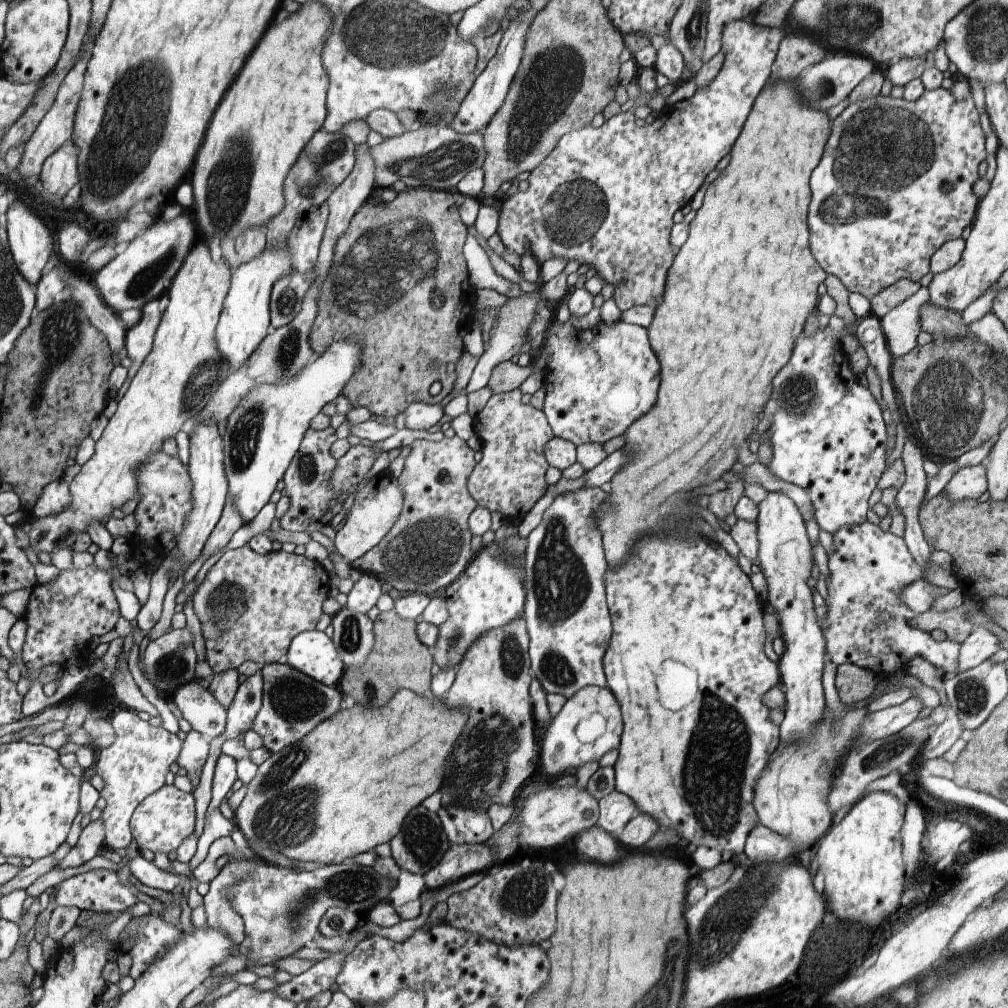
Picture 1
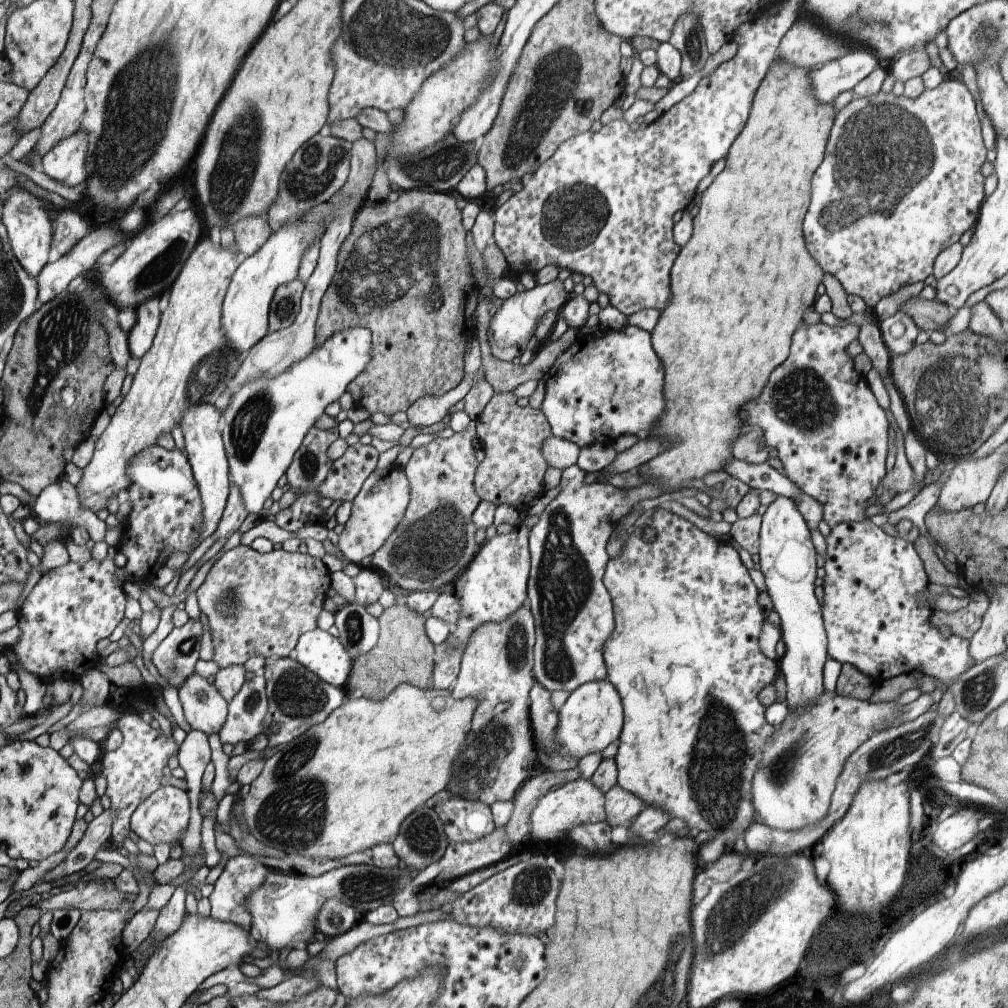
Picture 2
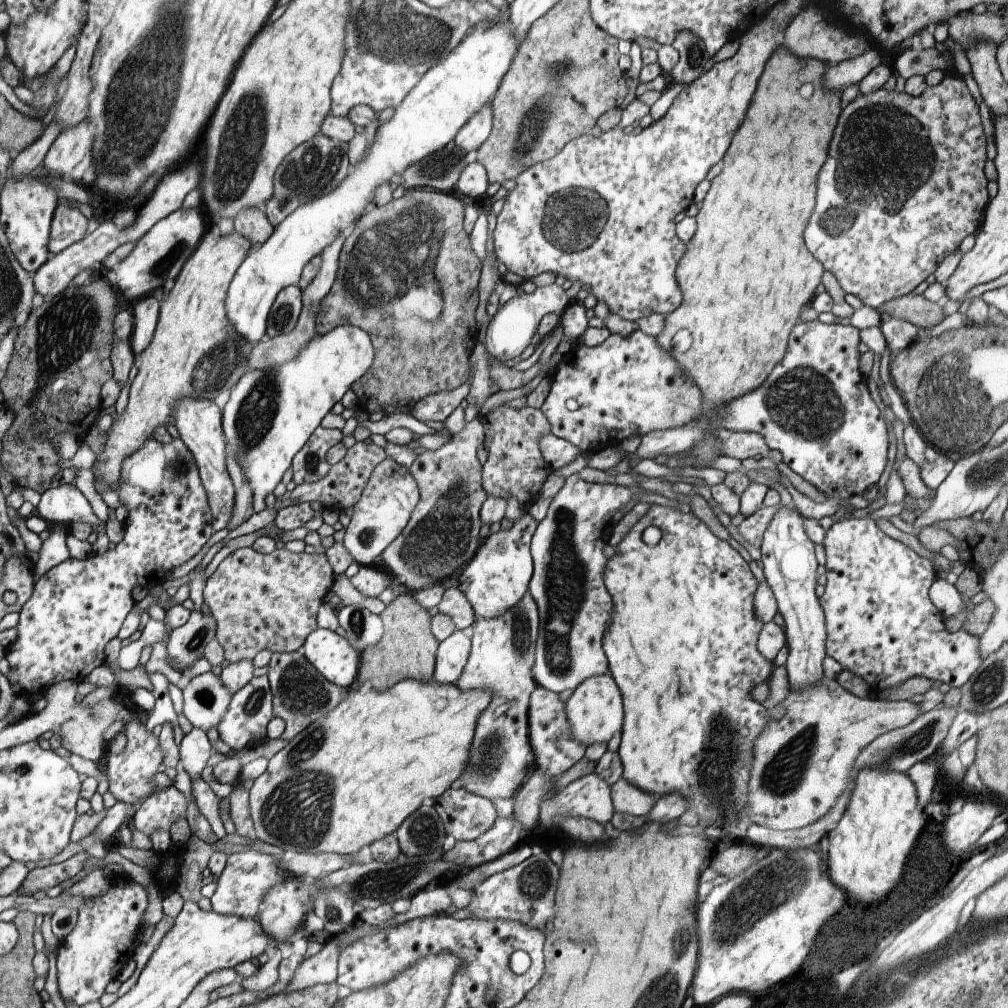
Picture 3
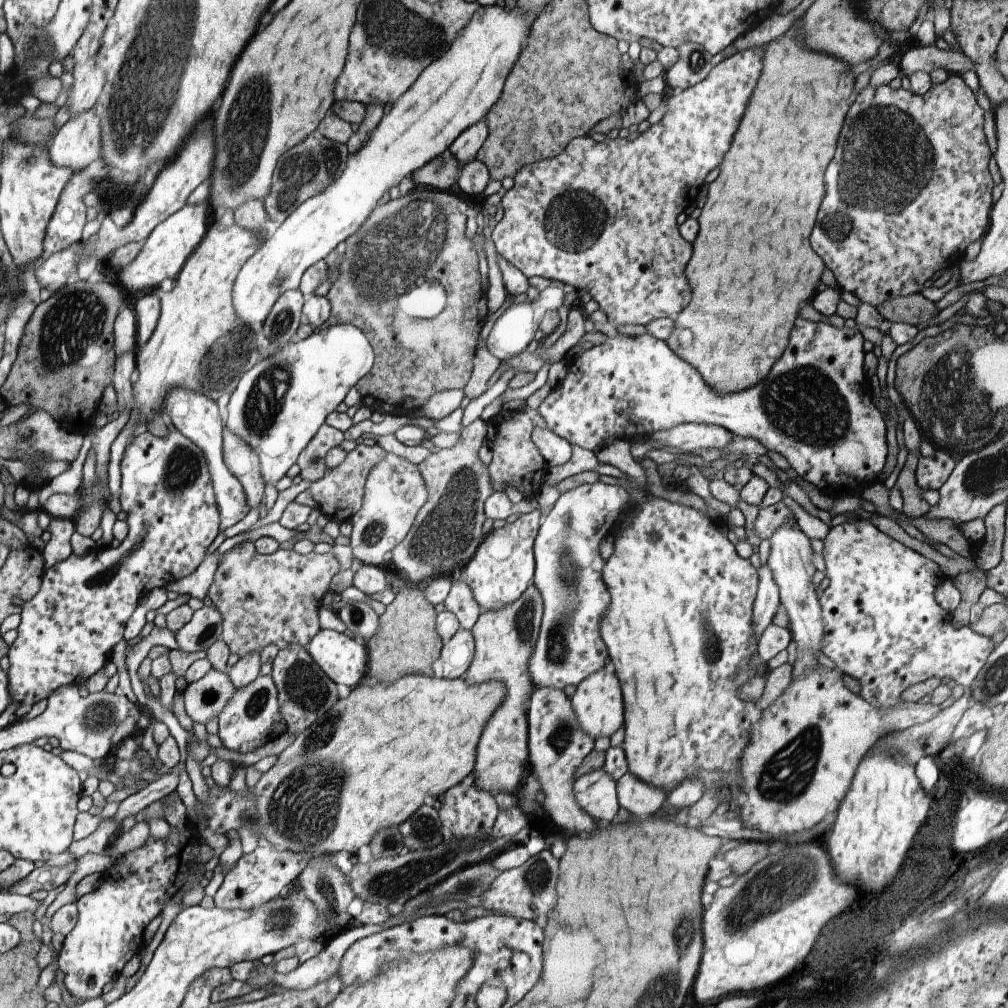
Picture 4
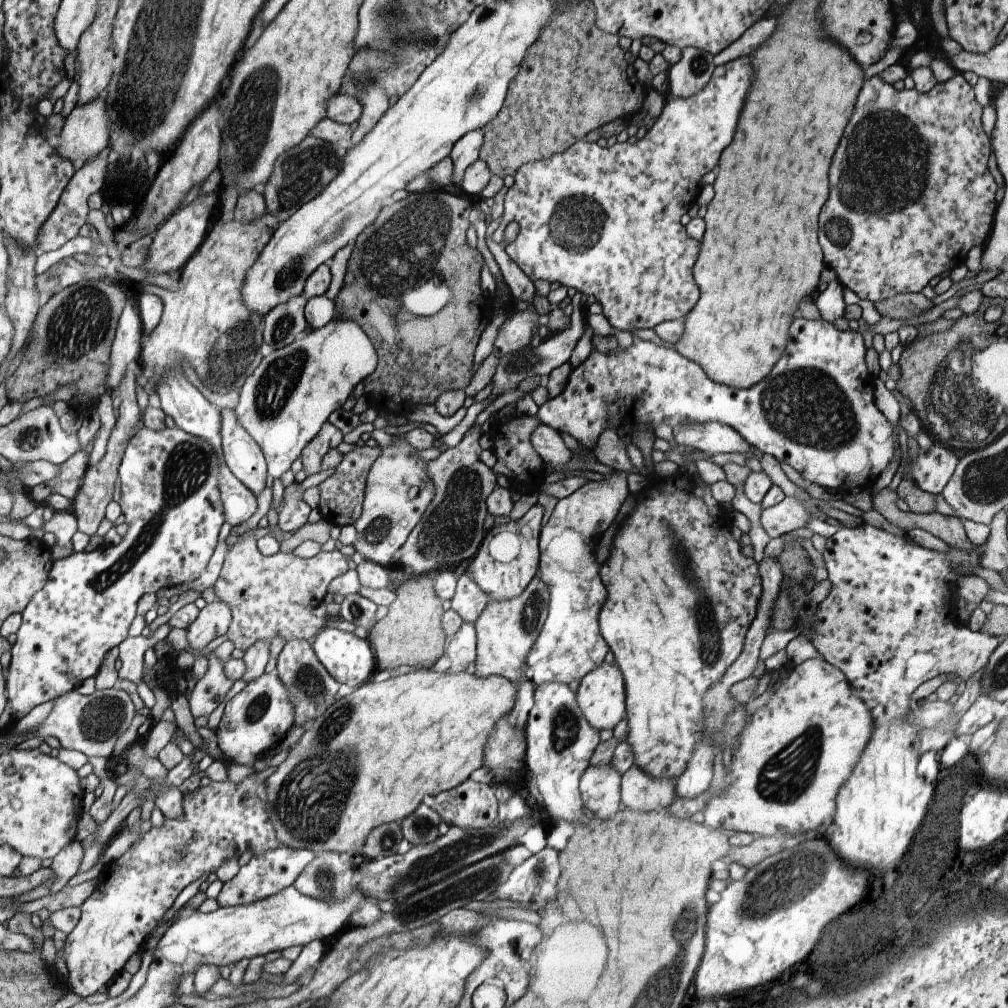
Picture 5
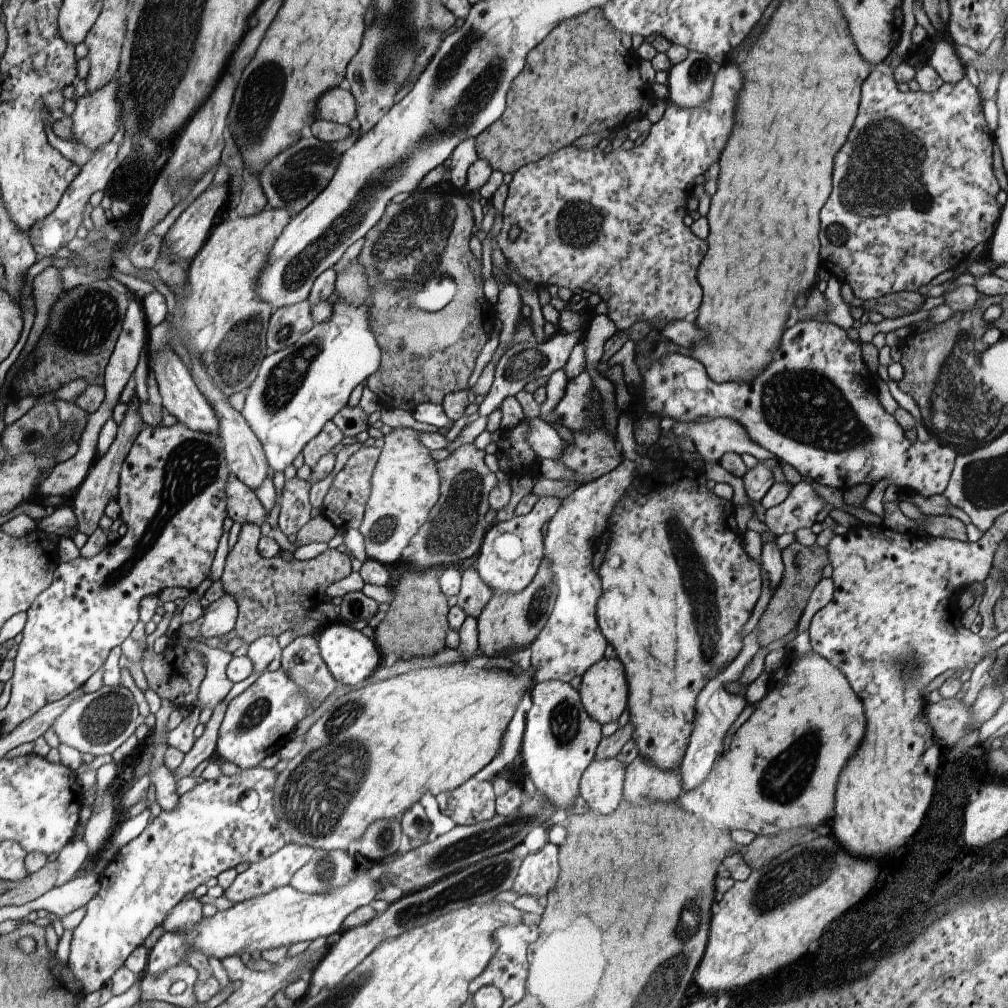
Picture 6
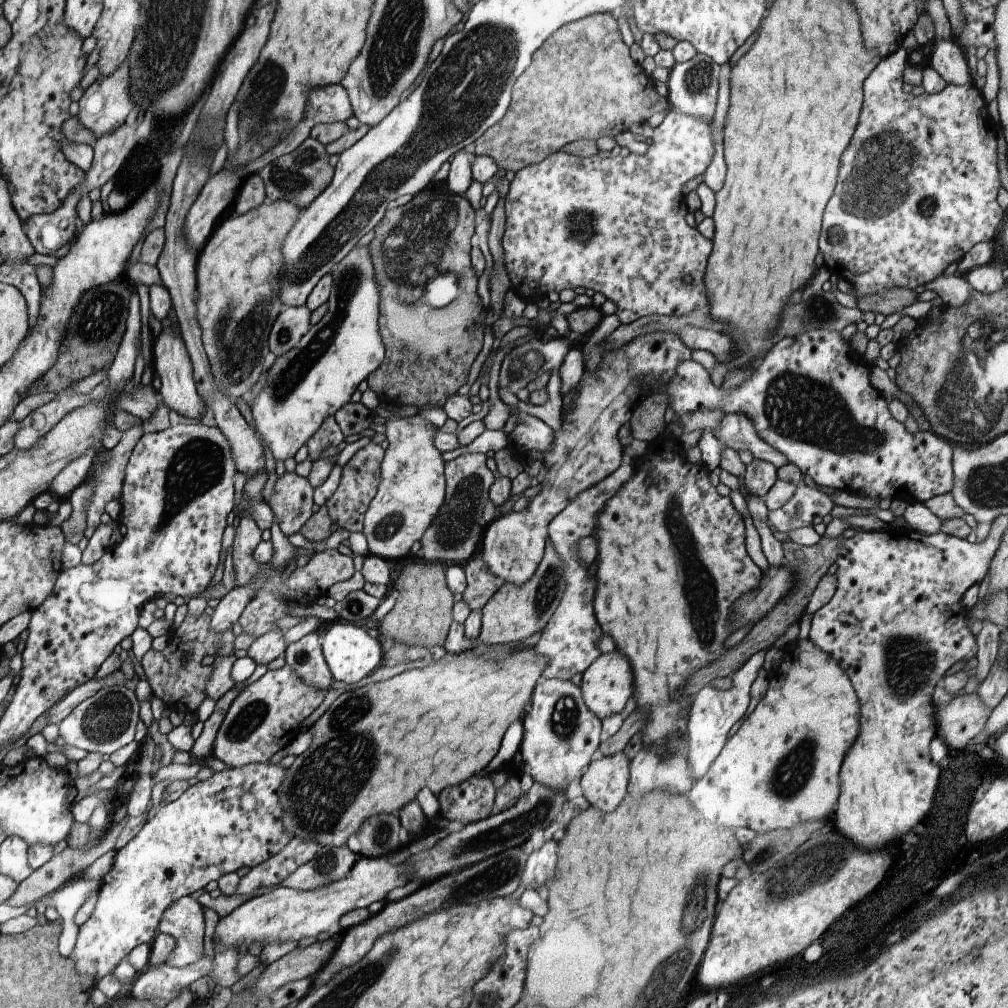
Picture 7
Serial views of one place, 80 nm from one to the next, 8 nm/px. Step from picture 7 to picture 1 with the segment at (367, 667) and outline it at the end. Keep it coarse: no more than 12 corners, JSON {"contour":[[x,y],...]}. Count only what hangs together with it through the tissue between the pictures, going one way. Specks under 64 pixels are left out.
{"contour":[[318,628],[295,636],[289,665],[329,687],[347,670]]}

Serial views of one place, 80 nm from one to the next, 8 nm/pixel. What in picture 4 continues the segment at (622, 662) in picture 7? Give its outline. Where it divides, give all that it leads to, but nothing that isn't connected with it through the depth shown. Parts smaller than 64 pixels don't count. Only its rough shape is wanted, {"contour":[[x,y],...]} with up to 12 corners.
{"contour":[[606,665],[579,682],[571,703],[594,740],[625,723],[620,680]]}

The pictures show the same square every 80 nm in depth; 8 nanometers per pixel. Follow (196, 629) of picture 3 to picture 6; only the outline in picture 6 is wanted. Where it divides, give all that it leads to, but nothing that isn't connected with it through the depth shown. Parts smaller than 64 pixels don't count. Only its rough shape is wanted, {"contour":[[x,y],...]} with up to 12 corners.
{"contour":[[225,594],[202,616],[200,641],[211,642],[235,627],[238,603]]}

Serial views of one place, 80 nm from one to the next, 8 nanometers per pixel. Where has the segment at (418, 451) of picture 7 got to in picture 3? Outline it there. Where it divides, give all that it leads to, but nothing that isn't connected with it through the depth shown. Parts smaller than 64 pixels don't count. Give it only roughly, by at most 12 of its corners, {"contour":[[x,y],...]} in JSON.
{"contour":[[378,464],[342,544],[372,566],[420,500],[410,468]]}

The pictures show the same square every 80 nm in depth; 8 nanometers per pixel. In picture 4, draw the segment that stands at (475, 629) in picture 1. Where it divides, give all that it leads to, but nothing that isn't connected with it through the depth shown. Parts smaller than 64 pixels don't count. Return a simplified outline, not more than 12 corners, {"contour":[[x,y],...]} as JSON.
{"contour":[[536,509],[485,535],[456,576],[483,612],[533,583]]}

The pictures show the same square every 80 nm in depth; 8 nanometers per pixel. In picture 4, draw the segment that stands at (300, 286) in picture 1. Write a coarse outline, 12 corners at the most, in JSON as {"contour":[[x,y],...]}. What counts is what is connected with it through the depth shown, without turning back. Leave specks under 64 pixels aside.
{"contour":[[286,291],[275,302],[262,332],[280,348],[296,339],[307,297]]}

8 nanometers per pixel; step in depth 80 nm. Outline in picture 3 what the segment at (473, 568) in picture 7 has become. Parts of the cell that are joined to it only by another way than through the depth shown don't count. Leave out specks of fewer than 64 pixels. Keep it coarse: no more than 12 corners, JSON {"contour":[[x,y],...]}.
{"contour":[[458,586],[445,590],[437,605],[457,629],[470,631],[474,612]]}

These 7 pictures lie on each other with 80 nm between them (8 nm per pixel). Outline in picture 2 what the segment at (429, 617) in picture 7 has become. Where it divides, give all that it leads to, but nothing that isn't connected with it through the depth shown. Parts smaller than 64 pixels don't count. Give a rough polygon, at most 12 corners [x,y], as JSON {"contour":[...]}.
{"contour":[[396,599],[376,646],[345,687],[379,701],[398,684],[432,687],[438,646]]}

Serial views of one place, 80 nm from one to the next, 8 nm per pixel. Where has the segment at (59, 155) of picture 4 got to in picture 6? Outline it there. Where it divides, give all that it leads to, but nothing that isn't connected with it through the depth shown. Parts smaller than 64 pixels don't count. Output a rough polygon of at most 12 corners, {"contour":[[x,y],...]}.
{"contour":[[118,81],[78,100],[73,138],[92,152],[121,126]]}

